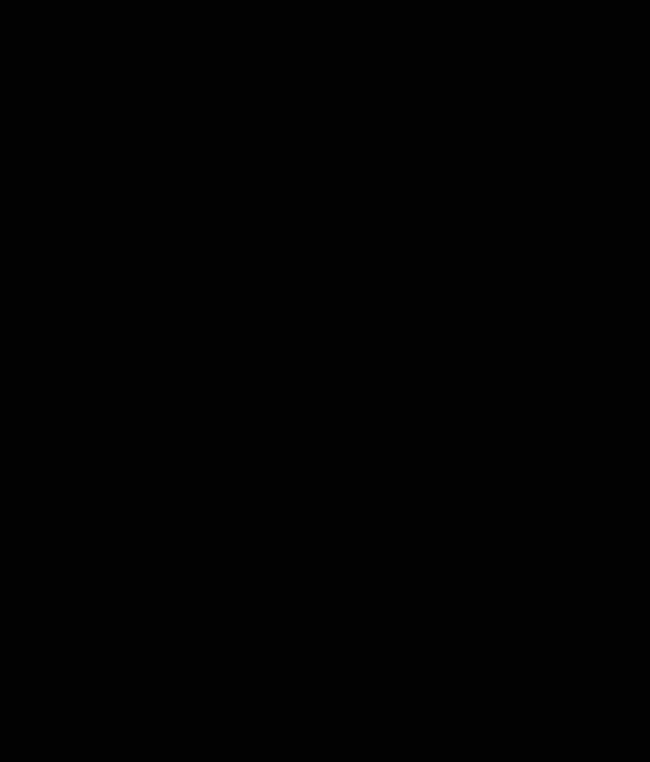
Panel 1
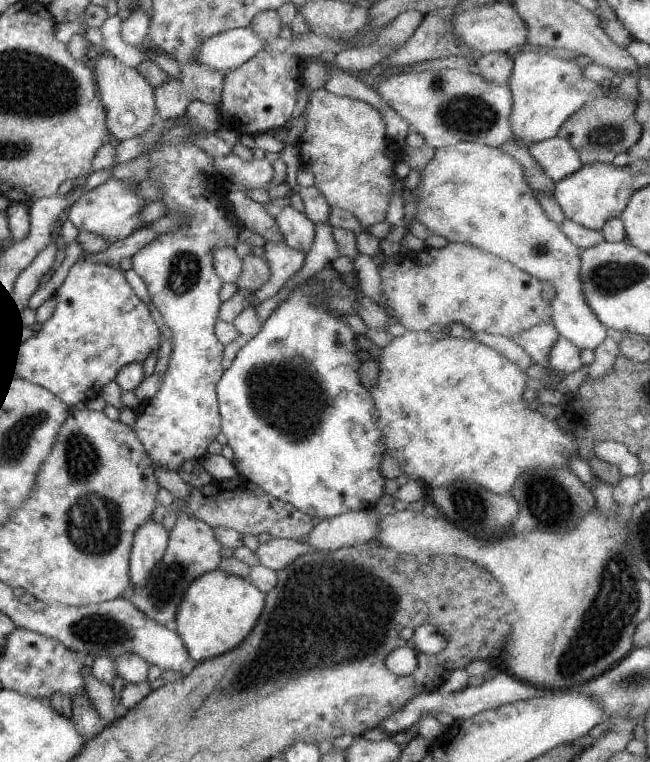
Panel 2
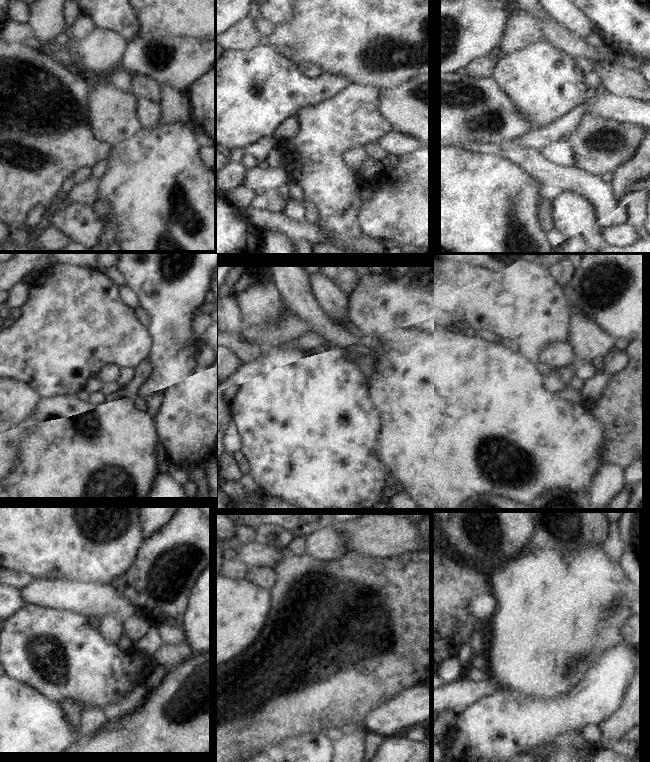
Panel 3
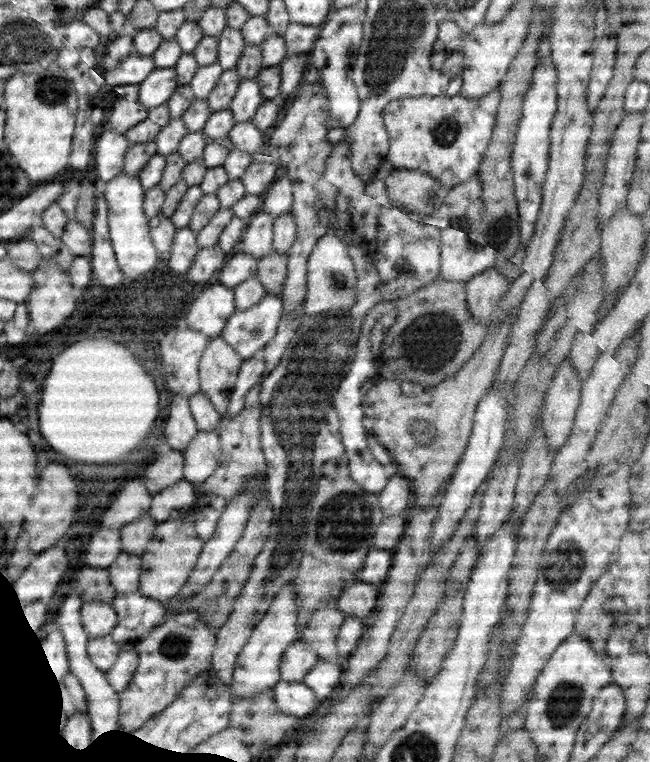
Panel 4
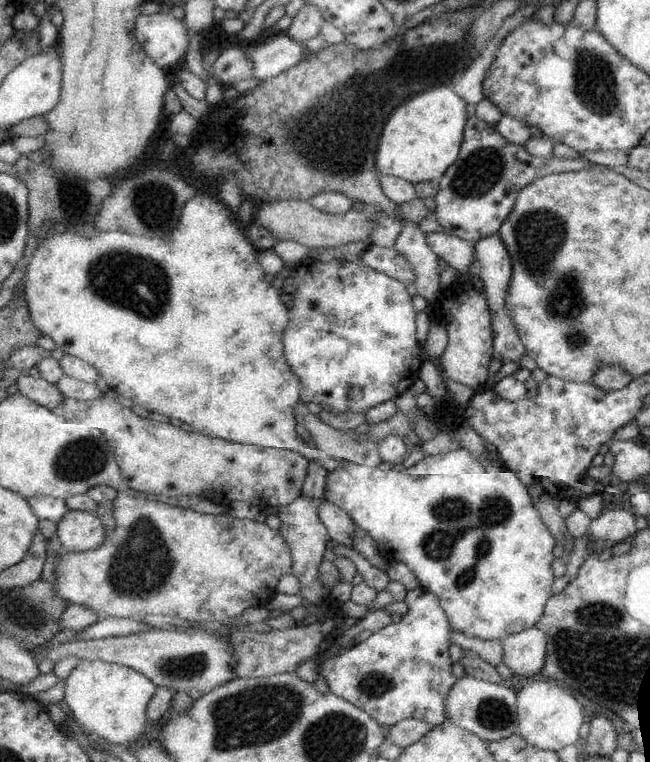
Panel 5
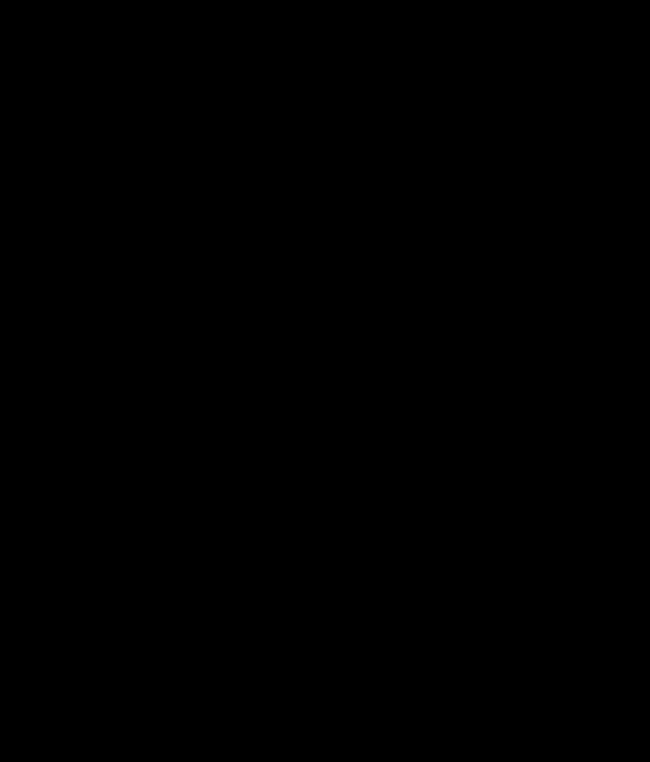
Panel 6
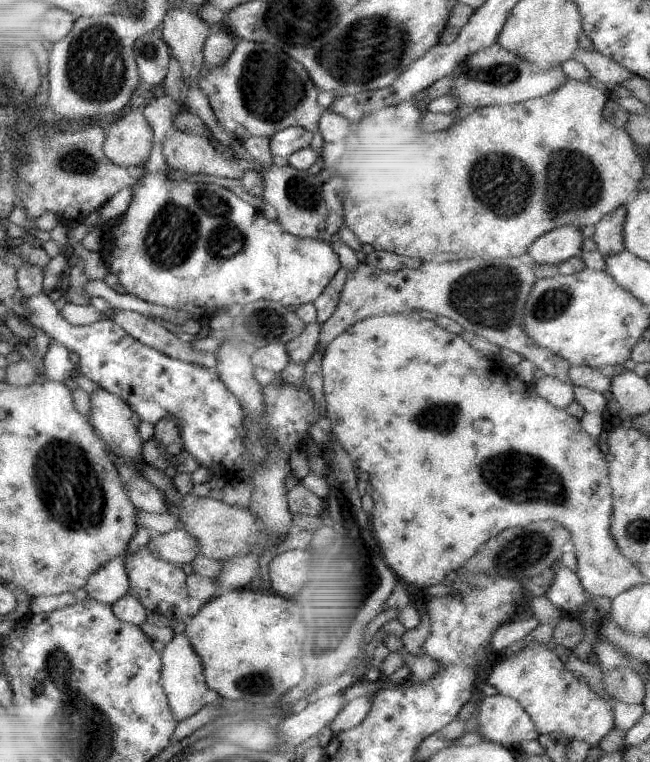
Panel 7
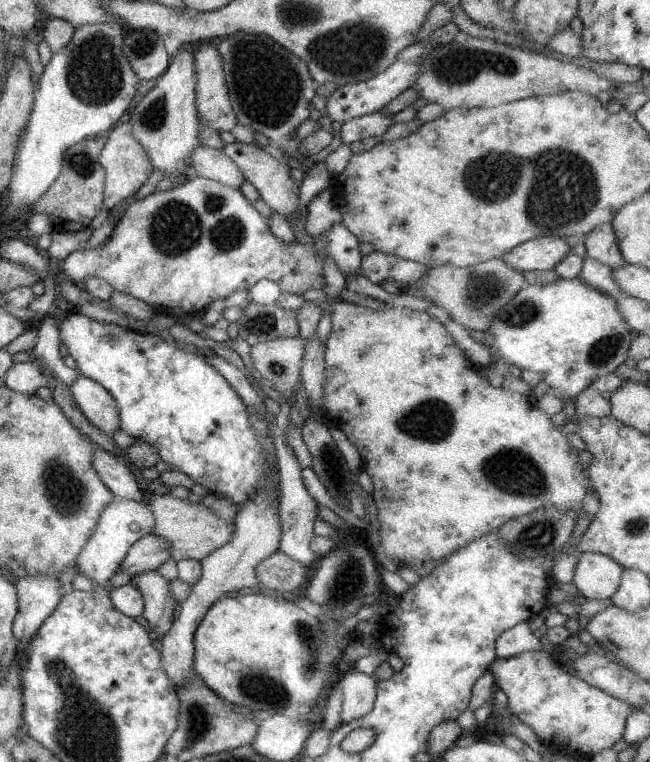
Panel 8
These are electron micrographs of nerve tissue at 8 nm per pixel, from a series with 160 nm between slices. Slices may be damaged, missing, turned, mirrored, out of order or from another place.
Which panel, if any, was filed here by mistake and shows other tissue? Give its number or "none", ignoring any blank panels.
4

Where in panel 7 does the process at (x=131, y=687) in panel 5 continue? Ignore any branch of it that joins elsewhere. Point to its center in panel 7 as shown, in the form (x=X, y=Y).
(x=543, y=29)

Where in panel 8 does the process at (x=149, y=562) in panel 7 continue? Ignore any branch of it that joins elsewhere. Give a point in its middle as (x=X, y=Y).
(x=158, y=610)

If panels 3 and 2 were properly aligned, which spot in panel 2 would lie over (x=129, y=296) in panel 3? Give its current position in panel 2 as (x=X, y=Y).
(x=145, y=302)

